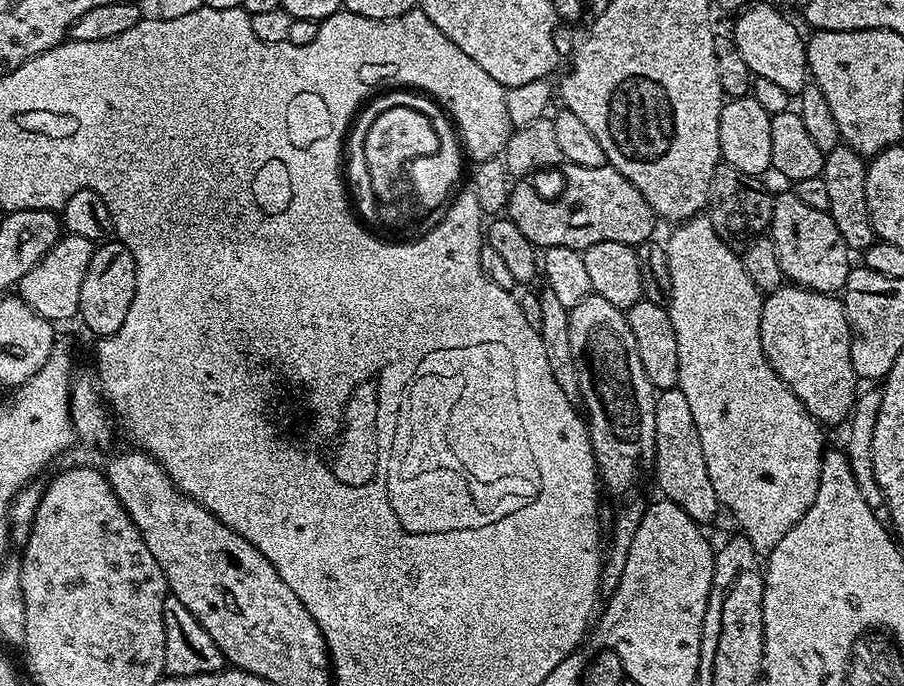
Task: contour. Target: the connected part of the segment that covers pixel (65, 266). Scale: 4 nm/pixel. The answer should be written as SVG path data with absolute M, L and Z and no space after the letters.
M67 234L61 235L59 242L40 259L38 266L34 266L34 270L30 270L30 274L26 274L20 279L18 285L20 299L47 320L53 322L75 321L82 298L82 278L86 278L86 266L90 266L93 251L93 241Z

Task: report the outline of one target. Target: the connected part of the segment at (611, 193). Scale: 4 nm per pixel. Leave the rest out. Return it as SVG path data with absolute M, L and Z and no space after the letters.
M568 164L565 167L564 172L564 200L547 200L544 196L539 196L536 193L536 188L532 182L516 182L511 185L508 194L508 207L506 209L507 219L514 222L514 226L518 226L518 230L522 230L522 234L526 234L526 238L530 238L530 242L536 245L537 249L543 250L546 248L553 248L554 246L566 246L567 248L575 248L577 250L583 250L594 246L594 242L622 242L623 244L631 244L633 246L639 246L644 243L645 240L653 239L654 232L652 227L658 224L657 217L652 211L652 207L646 202L646 198L642 198L642 194L637 190L633 184L626 179L622 174L618 174L618 170L611 166L605 166L602 168L587 168L586 166L578 166L577 164Z

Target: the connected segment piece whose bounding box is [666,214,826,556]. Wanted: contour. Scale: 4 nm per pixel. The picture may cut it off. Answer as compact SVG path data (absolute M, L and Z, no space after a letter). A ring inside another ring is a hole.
M707 215L693 216L691 220L677 223L673 228L676 229L673 230L672 237L666 240L668 265L670 266L670 290L672 291L672 297L668 299L666 307L670 314L670 322L674 322L674 338L678 338L678 387L682 390L682 394L686 394L690 411L694 413L694 426L698 426L698 439L702 441L702 458L706 458L706 471L710 473L714 494L718 494L721 505L727 511L728 508L732 511L740 526L739 531L747 537L756 552L766 556L801 520L803 514L806 514L806 510L810 510L814 497L818 495L818 486L822 478L822 458L826 451L826 445L824 445L825 429L819 420L808 413L806 406L802 406L802 402L796 397L794 390L790 390L790 386L786 386L786 382L782 382L782 378L778 378L778 374L770 366L770 362L762 350L760 319L762 318L764 296L751 280L750 274L746 272L741 253L733 245L718 238L718 234Z

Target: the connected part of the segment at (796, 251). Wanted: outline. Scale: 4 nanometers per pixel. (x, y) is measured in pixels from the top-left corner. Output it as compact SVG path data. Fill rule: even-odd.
M788 190L775 197L772 206L770 237L778 250L783 279L815 292L839 293L852 271L853 261L848 261L850 250L834 226L834 218L814 206L806 206L797 198L795 191Z

